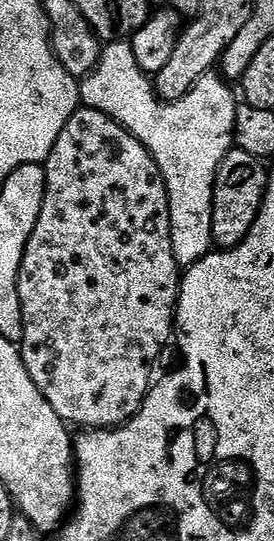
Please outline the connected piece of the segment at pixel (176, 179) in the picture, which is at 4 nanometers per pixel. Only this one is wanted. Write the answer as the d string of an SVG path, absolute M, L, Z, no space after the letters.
M127 39L104 44L95 70L79 81L80 102L125 126L153 155L167 188L173 255L180 267L196 265L213 249L215 176L235 140L237 93L230 88L234 89L212 71L185 99L163 101L155 93L152 78L141 71Z

